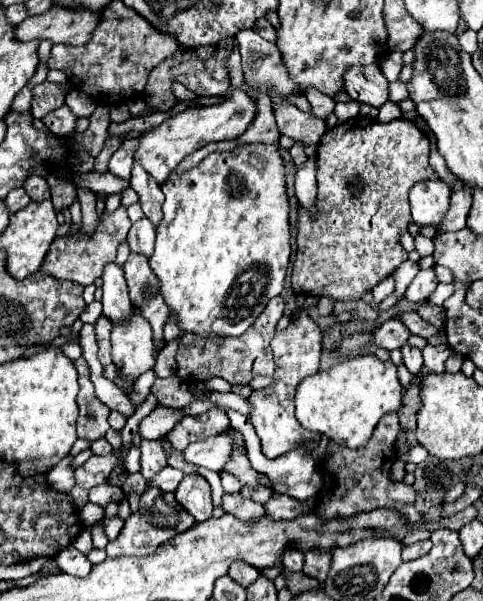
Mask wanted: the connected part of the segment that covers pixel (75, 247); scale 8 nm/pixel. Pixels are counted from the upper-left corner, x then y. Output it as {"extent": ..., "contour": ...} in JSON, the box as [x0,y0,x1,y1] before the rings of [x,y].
{"extent":[41,205,131,285],"contour":[[[121,205],[113,213],[101,213],[99,215],[99,225],[95,227],[93,233],[79,231],[77,235],[65,235],[57,237],[51,243],[51,249],[41,265],[41,271],[47,275],[53,275],[57,279],[67,279],[79,285],[91,285],[97,277],[103,275],[105,263],[113,263],[117,255],[117,247],[127,239],[127,233],[131,229],[131,221],[127,217],[127,209]]]}

